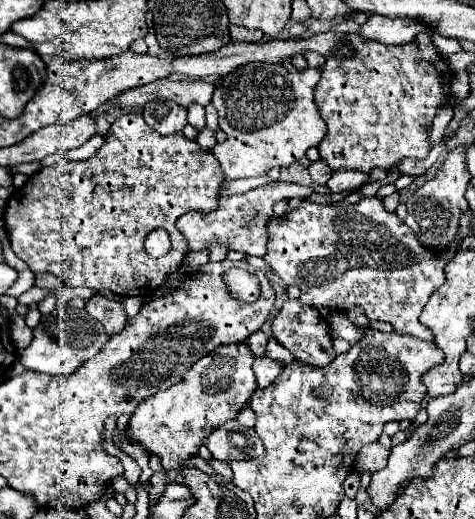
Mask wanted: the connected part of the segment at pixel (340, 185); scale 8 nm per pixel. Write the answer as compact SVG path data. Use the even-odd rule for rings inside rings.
M342 170L340 173L332 175L332 179L328 181L328 189L332 193L342 193L342 191L350 191L350 189L360 187L368 180L369 176L365 173L358 173L358 170Z

